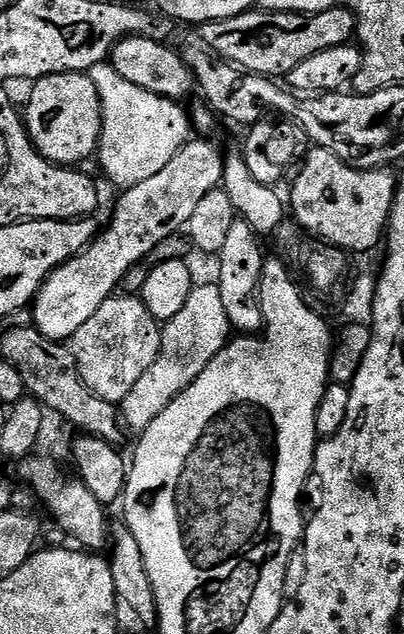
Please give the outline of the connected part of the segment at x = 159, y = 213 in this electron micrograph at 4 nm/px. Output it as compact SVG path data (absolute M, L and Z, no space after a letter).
M191 138L186 141L184 147L174 155L172 162L164 166L164 170L159 170L157 174L152 174L152 178L144 178L136 186L125 189L118 200L118 205L114 208L114 217L110 220L110 225L103 227L94 240L78 256L74 256L68 262L61 264L53 274L43 282L40 290L34 295L32 309L34 308L33 327L44 338L59 342L73 341L76 330L100 310L100 306L105 300L111 299L122 283L124 274L137 264L143 263L153 248L158 248L173 232L182 232L186 223L192 218L192 213L196 211L200 198L208 194L212 189L219 187L222 182L222 162L223 157L218 156L218 148L210 138Z

